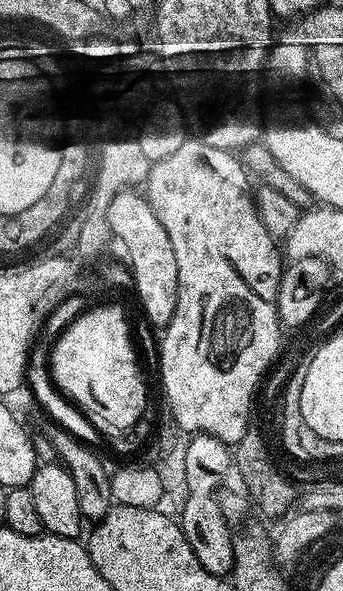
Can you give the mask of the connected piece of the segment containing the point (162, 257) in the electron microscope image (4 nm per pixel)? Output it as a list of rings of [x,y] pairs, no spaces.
[[[125,190],[117,194],[110,204],[108,211],[108,226],[112,230],[113,237],[124,243],[124,252],[128,255],[126,264],[131,269],[134,293],[140,299],[140,308],[144,316],[152,324],[167,326],[176,309],[176,295],[178,294],[178,261],[174,259],[174,246],[170,246],[170,237],[166,235],[166,229],[162,222],[158,222],[158,214],[150,206],[147,195],[140,190]]]

